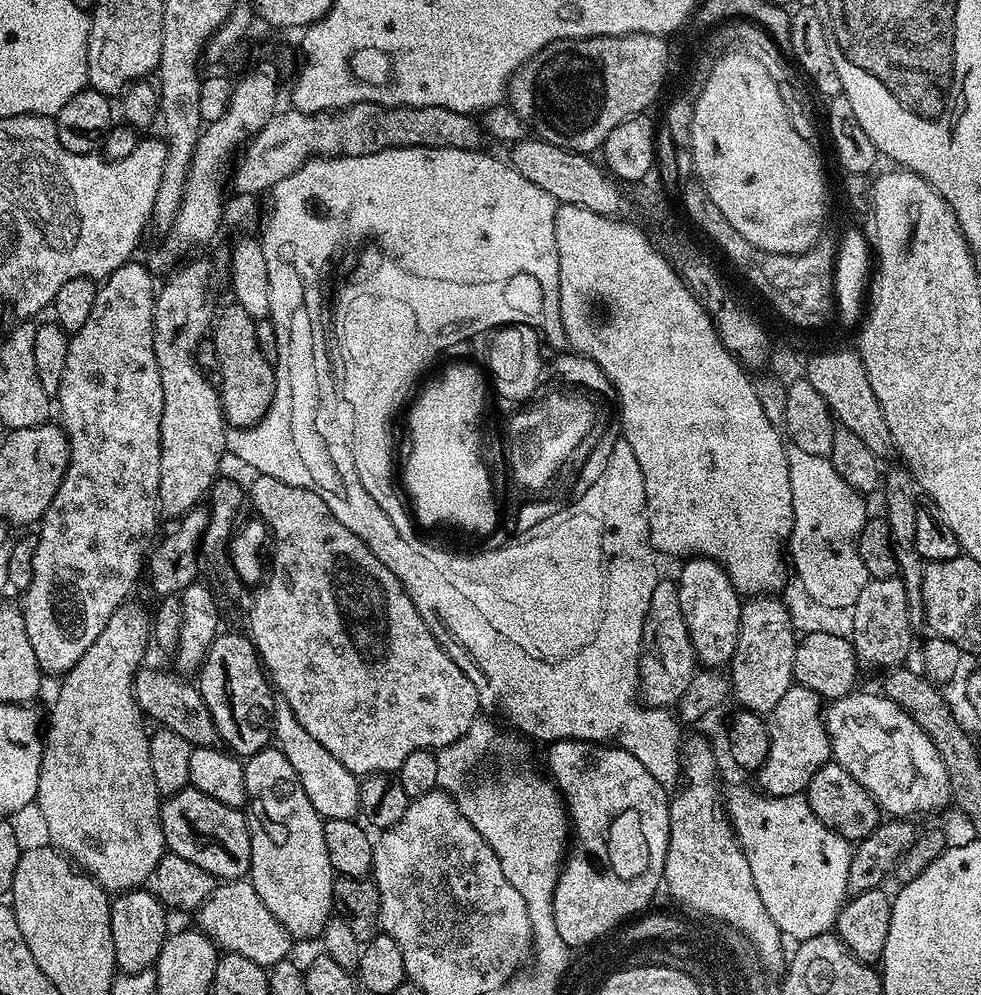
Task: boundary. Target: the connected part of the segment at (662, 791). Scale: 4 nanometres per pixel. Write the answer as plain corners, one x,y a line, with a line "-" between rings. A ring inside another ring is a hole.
558,740
547,745
548,748
548,768
551,779
557,788
568,809
568,819
570,821
570,832
574,837
574,843
569,847
565,858
564,866
560,870
558,886
554,890
554,926
558,926
558,934
562,937
562,942
566,942
569,950
579,950
583,943
590,943
590,934
604,932
604,927
614,923
614,918
625,916
631,921
637,914
643,913
648,903
656,896
656,891
661,891
664,878
664,863
666,862
666,850
670,842
670,810
668,801
670,799
669,789
662,787
658,778
634,758
634,754
627,752
625,748
615,746
593,746
587,740

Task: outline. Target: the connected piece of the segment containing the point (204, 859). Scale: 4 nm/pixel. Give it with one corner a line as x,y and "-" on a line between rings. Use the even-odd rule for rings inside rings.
191,786
167,797
160,805
160,821
167,851
202,866
217,881
227,882
247,877
250,872
250,834
245,813
222,802
214,802

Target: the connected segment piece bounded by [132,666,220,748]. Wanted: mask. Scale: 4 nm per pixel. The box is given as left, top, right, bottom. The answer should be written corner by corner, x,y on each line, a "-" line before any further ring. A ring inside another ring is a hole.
140,667
136,671
136,677
132,679
134,698
141,713
149,721
157,720
160,723
157,725
161,729
182,734
186,742
190,742
197,748
217,747
220,735
214,726
214,718
210,718
210,710
206,710
206,702
202,698
199,687
195,683
187,684
186,681
178,680
166,672
148,667

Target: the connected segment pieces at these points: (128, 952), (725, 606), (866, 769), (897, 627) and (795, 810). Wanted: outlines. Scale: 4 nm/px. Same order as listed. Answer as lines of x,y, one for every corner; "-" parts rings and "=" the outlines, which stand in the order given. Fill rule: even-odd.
144,886
134,888
131,892
119,893
111,901
111,906
110,934
114,934
114,958
116,959
117,969
124,974
149,971
155,965
158,954
170,935
170,927
168,928
169,913
160,903
159,898
156,897
156,893
=
688,558
681,564
684,565
681,566
680,576
676,580
678,602
686,618
686,630
690,634
697,661
708,670
723,669
731,661
738,646
741,593
737,592
726,570
718,562
=
860,691
831,701
824,712
832,760
853,776
889,817
916,818
919,812
936,812
950,804
948,771
931,738
906,709
885,695
=
891,576
885,580
869,579
867,586
858,594
858,602
851,608
854,618
853,632
850,637
856,658
861,665
869,664
872,668
899,669
904,659
912,652
914,629
910,626
910,614
906,606
906,586
904,581
=
736,788
729,796
727,793
726,811
728,821
732,823
738,842
750,862
754,886
758,886
758,894
762,894
766,911
770,918
774,918
781,933
792,942
833,931
836,915
850,896
848,879
853,845
822,822
818,822
814,810
810,810
807,795
769,796
756,792
751,792
748,788

